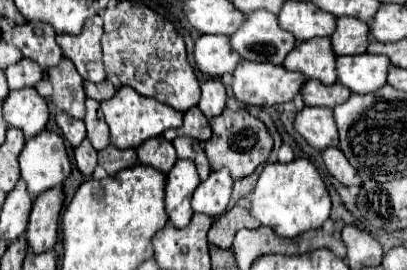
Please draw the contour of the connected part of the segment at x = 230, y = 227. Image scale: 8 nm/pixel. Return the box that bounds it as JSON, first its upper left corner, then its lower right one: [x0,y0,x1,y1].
[208,199,260,249]

